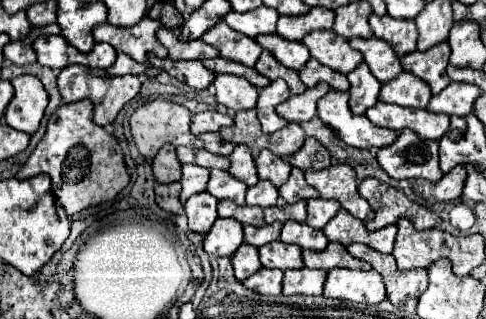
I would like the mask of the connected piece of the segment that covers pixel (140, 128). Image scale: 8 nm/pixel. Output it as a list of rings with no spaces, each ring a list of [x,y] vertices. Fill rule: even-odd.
[[[158,98],[150,104],[140,106],[130,116],[130,132],[132,132],[132,138],[134,138],[134,144],[136,144],[138,152],[144,158],[154,158],[164,144],[186,146],[186,148],[202,148],[202,142],[198,140],[198,136],[194,136],[190,132],[190,122],[192,122],[192,114],[190,114],[188,108],[184,108],[180,104],[174,104],[170,100]]]

